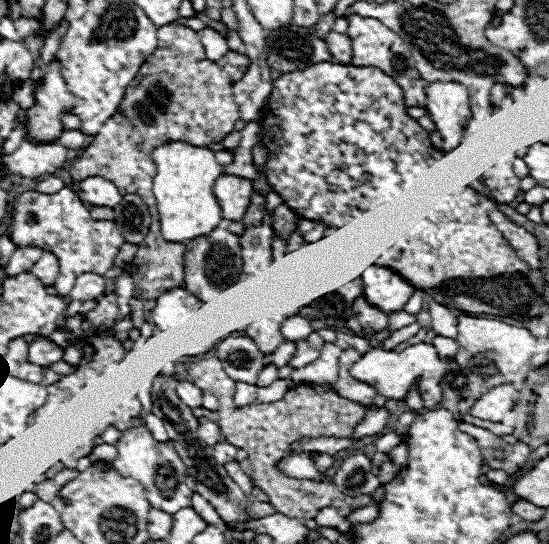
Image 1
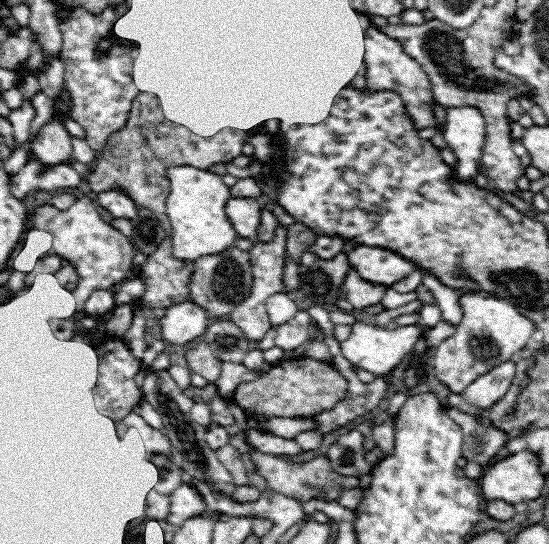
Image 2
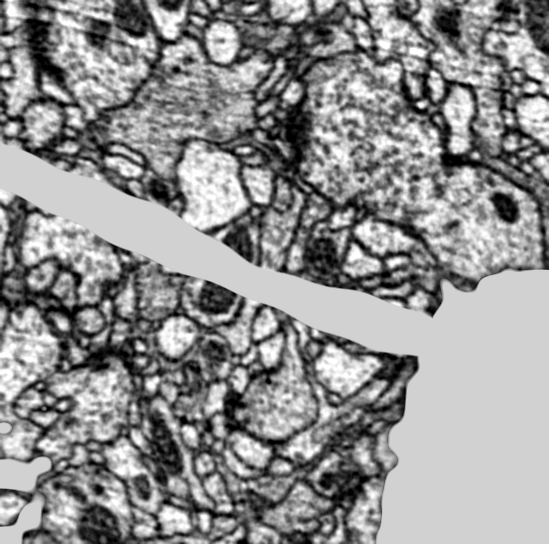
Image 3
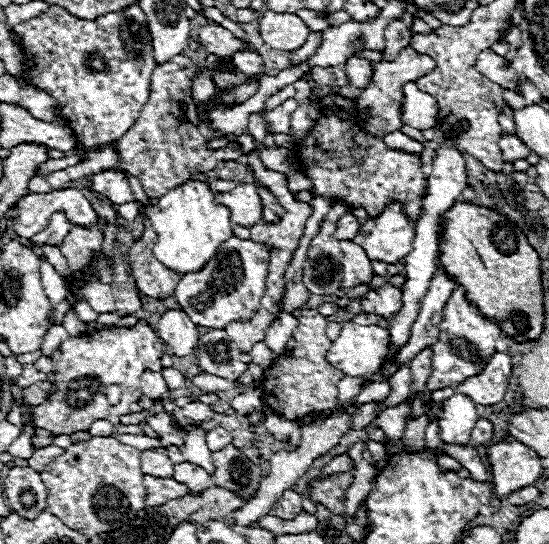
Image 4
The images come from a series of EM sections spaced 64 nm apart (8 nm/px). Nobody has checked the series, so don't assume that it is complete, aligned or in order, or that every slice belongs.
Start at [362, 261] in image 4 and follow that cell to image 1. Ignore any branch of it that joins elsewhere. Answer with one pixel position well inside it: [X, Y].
[372, 319]

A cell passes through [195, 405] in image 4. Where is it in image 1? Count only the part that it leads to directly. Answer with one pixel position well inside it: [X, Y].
[211, 434]

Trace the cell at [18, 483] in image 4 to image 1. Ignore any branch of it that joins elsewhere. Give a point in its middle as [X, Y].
[38, 527]

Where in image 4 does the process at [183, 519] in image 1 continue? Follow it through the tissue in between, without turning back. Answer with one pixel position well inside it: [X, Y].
[198, 481]

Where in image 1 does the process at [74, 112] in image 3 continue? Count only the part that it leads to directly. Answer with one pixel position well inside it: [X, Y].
[73, 140]

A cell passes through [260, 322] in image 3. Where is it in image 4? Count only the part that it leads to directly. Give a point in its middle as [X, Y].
[277, 336]

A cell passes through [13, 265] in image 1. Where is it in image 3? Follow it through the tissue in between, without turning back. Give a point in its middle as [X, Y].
[37, 282]

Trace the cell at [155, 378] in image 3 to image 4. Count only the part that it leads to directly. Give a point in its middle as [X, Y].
[152, 385]

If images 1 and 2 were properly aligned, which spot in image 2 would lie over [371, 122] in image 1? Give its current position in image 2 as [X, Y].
[383, 143]

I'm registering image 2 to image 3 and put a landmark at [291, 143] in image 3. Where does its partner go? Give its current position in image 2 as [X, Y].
[275, 172]

